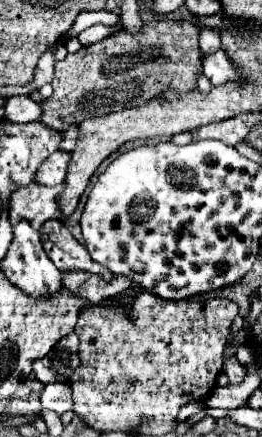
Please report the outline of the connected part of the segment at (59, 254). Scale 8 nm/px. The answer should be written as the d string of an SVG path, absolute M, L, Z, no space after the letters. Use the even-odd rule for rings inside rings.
M45 221L39 229L39 235L45 253L59 271L87 271L101 275L105 281L113 279L109 269L103 269L103 265L91 261L87 249L77 243L63 221Z

